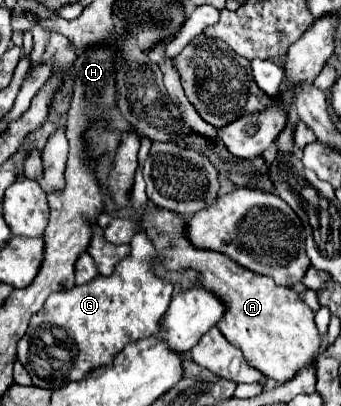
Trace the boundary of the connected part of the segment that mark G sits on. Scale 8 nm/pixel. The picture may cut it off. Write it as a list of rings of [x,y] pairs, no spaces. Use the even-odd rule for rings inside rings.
[[[139,231],[131,241],[131,253],[119,265],[115,267],[115,273],[111,277],[95,277],[87,285],[77,285],[69,291],[59,291],[49,295],[47,303],[39,313],[35,313],[29,321],[27,333],[19,339],[17,345],[17,357],[27,369],[27,373],[33,379],[35,387],[43,389],[59,389],[67,385],[69,381],[83,379],[91,369],[99,365],[107,365],[113,361],[113,355],[119,353],[127,343],[133,343],[137,339],[149,337],[157,333],[159,321],[163,313],[169,307],[171,295],[173,295],[173,283],[163,281],[153,275],[149,267],[149,259],[155,253],[155,247],[151,239]]]

